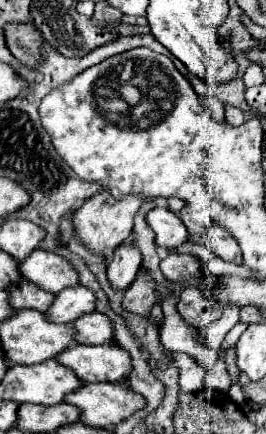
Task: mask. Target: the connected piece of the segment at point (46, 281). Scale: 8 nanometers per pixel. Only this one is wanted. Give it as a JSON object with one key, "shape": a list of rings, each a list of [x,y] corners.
{"shape":[[[41,248],[31,252],[29,260],[19,262],[19,270],[23,272],[25,280],[39,284],[39,288],[47,288],[53,294],[79,284],[79,274],[67,258]]]}

